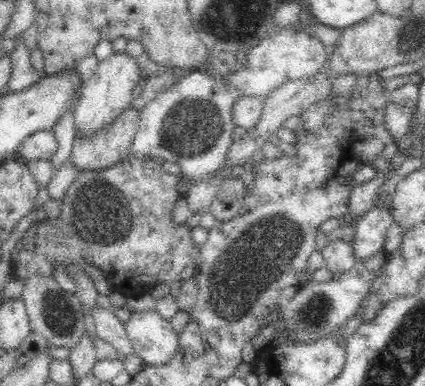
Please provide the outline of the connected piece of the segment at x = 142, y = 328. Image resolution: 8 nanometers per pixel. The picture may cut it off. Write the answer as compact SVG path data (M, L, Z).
M156 311L133 312L124 326L136 354L148 365L167 363L179 349L177 333Z

